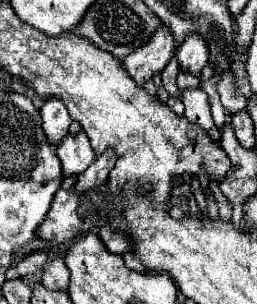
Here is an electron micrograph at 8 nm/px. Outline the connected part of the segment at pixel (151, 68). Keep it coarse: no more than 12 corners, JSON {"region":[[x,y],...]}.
{"region":[[161,24],[147,44],[123,58],[137,86],[175,54],[173,32]]}

